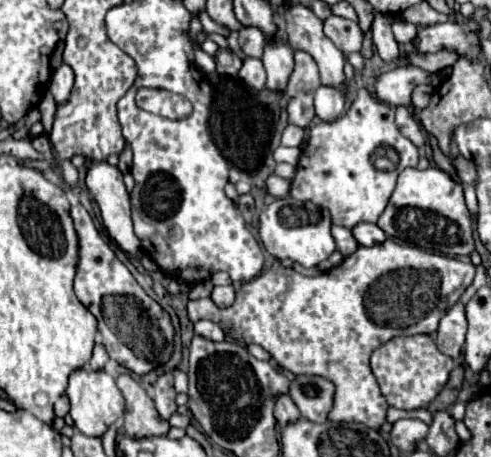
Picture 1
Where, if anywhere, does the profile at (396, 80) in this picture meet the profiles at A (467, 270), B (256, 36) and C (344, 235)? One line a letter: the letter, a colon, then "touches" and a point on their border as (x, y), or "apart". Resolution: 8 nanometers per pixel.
A: apart
B: apart
C: apart

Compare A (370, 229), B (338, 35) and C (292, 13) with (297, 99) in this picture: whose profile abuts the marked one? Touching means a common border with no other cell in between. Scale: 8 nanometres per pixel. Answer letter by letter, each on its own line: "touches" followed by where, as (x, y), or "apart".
A: apart
B: apart
C: touches (313, 60)

